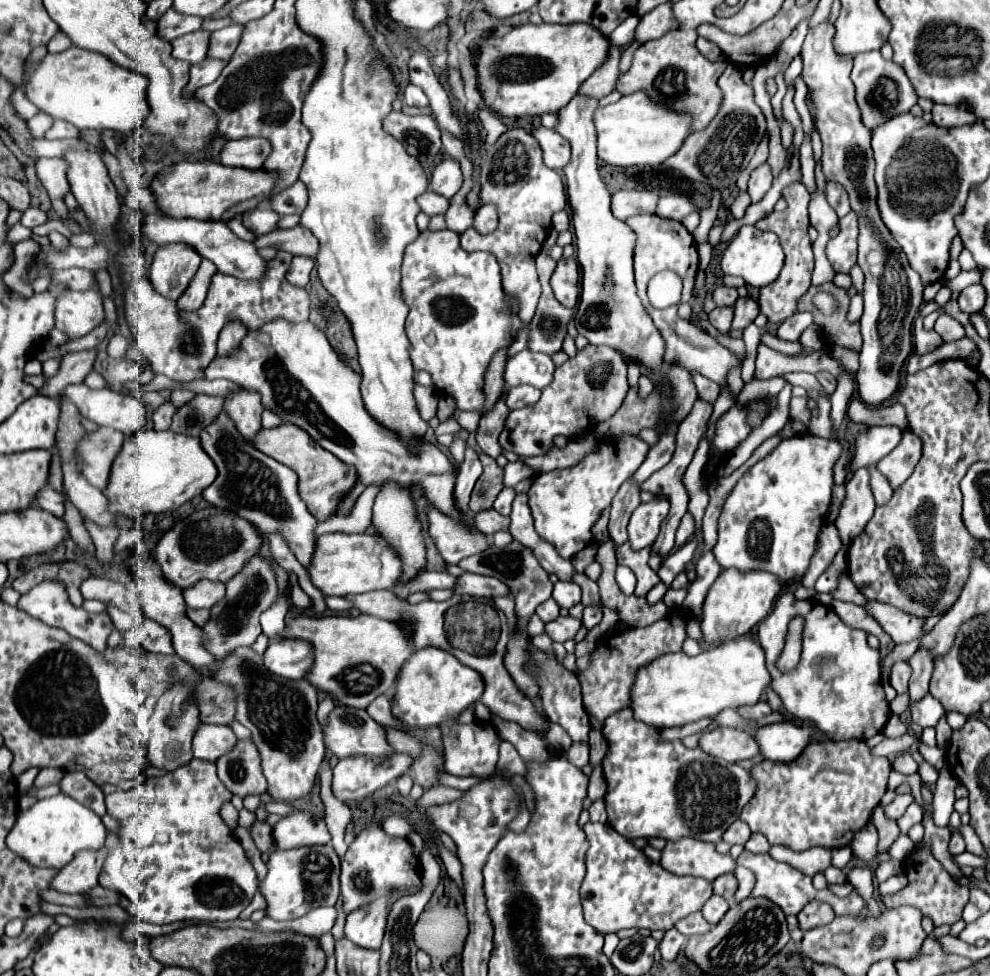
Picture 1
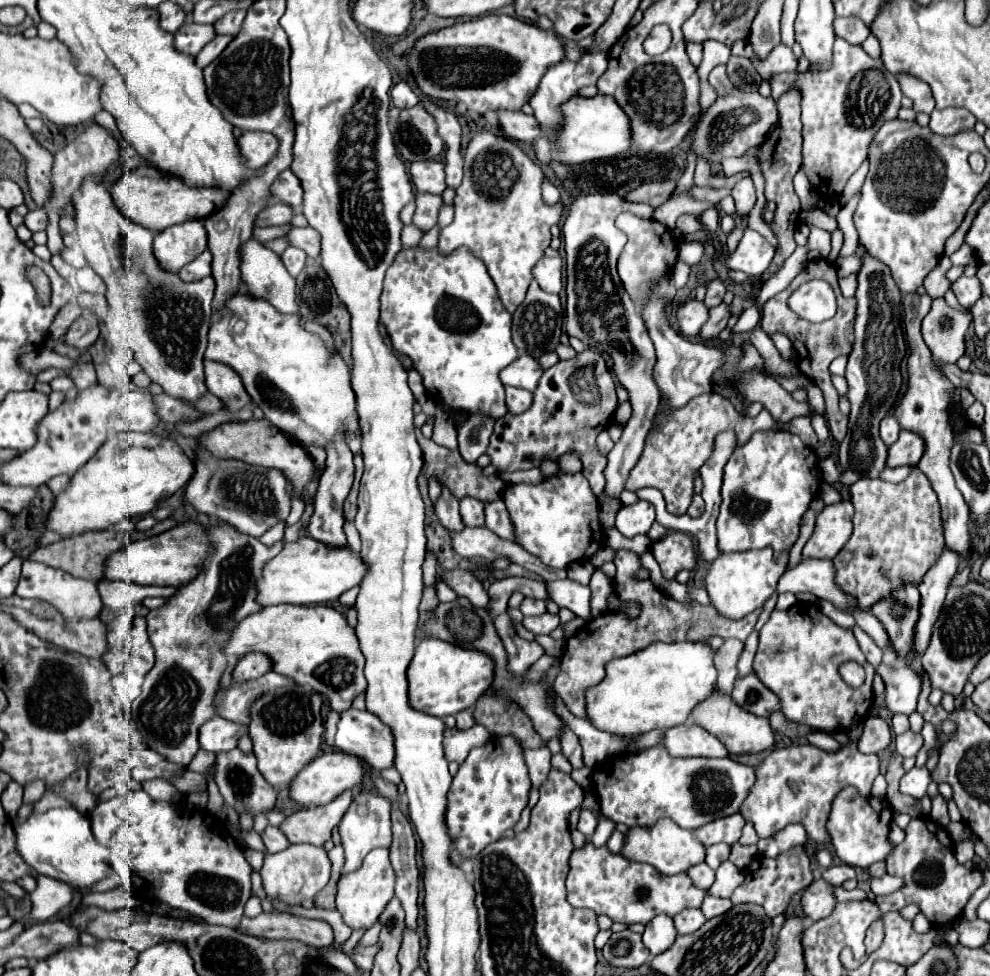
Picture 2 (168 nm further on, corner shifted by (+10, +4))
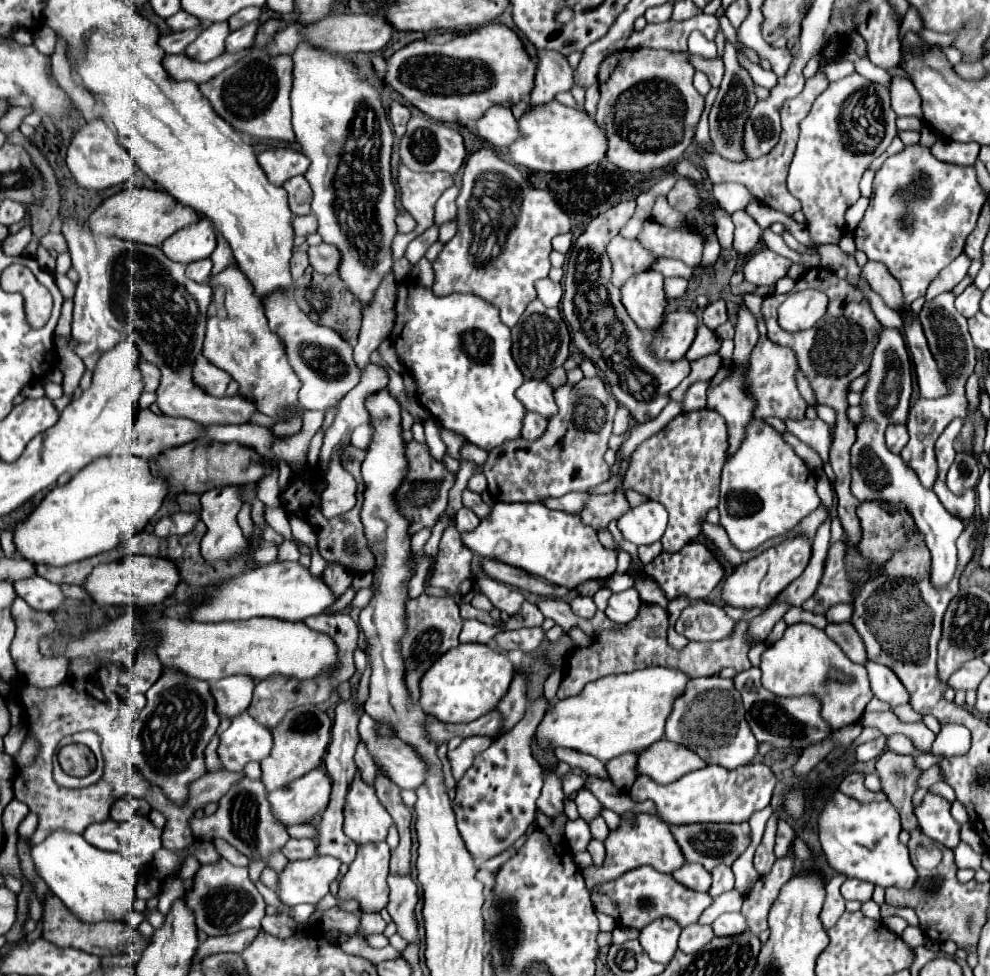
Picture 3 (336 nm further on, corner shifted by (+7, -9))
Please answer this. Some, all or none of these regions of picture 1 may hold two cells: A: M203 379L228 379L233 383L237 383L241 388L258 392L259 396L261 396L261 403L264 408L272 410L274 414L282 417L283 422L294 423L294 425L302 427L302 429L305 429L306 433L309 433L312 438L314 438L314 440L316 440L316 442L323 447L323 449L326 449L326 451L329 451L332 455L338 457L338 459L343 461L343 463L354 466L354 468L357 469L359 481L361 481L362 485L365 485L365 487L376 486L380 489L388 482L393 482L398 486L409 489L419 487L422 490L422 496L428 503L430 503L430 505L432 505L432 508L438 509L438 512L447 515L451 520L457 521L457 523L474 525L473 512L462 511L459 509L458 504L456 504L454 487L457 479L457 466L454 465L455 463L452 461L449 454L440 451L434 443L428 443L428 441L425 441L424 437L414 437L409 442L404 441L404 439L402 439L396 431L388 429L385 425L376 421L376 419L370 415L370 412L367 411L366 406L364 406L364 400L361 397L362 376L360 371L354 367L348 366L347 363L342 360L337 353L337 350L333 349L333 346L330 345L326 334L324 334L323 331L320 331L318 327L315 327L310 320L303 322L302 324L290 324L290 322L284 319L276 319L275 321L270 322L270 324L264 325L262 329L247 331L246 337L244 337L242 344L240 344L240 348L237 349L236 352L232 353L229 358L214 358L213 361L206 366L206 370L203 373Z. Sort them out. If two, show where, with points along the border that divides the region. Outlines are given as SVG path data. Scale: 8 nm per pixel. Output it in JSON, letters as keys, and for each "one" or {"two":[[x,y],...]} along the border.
{"A":"one"}

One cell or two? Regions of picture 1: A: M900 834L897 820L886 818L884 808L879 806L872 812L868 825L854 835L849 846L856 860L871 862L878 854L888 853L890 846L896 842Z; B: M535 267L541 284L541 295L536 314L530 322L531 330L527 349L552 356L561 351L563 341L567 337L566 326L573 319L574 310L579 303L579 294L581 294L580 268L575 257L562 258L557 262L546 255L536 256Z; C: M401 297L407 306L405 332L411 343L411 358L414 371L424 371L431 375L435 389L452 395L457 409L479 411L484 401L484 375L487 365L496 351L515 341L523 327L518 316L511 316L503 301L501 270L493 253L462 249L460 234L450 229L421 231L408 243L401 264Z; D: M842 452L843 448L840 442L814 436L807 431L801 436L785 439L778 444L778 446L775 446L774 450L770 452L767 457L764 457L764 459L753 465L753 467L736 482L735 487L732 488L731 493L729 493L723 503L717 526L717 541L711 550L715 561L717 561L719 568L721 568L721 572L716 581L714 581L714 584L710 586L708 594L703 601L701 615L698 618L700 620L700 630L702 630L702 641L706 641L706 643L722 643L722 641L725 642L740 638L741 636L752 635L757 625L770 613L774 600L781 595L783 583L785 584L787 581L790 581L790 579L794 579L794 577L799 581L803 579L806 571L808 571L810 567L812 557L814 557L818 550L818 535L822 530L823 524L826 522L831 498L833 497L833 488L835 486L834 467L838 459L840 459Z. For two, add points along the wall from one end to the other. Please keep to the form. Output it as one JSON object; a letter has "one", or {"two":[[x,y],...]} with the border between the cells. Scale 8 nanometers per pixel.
{"A":{"two":[[870,822],[874,825],[877,832],[876,849],[879,853]]},"B":{"two":[[557,262],[549,283],[555,298],[564,306],[573,310]]},"C":"one","D":{"two":[[721,570],[736,568],[740,572],[766,571],[777,576],[783,582]]}}

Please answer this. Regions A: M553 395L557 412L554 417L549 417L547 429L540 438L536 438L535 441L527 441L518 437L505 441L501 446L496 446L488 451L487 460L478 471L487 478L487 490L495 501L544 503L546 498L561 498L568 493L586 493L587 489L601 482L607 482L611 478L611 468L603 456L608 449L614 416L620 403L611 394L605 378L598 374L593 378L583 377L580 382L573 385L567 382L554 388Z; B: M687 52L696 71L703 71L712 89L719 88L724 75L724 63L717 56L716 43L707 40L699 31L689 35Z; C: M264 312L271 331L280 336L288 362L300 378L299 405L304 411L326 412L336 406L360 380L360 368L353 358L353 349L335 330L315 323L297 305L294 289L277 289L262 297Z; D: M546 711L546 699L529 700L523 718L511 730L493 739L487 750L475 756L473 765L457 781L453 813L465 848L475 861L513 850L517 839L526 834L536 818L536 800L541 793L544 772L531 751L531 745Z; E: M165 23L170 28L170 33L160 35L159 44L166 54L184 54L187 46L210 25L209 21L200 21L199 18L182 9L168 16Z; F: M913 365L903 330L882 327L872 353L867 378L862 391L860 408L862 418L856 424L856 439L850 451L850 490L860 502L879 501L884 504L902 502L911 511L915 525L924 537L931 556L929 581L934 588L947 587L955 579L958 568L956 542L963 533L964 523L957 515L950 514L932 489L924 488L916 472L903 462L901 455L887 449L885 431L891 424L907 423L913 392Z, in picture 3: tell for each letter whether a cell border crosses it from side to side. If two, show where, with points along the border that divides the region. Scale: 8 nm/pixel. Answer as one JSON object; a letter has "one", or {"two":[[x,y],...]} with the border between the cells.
{"A":"one","B":{"two":[[690,54],[698,54],[706,58],[717,58]]},"C":"one","D":"one","E":{"two":[[200,21],[193,27],[170,33]]},"F":"one"}

